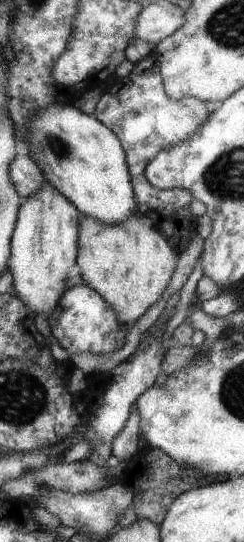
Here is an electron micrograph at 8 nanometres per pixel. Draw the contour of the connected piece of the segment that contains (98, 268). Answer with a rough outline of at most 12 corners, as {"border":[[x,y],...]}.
{"border":[[138,213],[82,217],[81,279],[133,327],[178,256]]}

